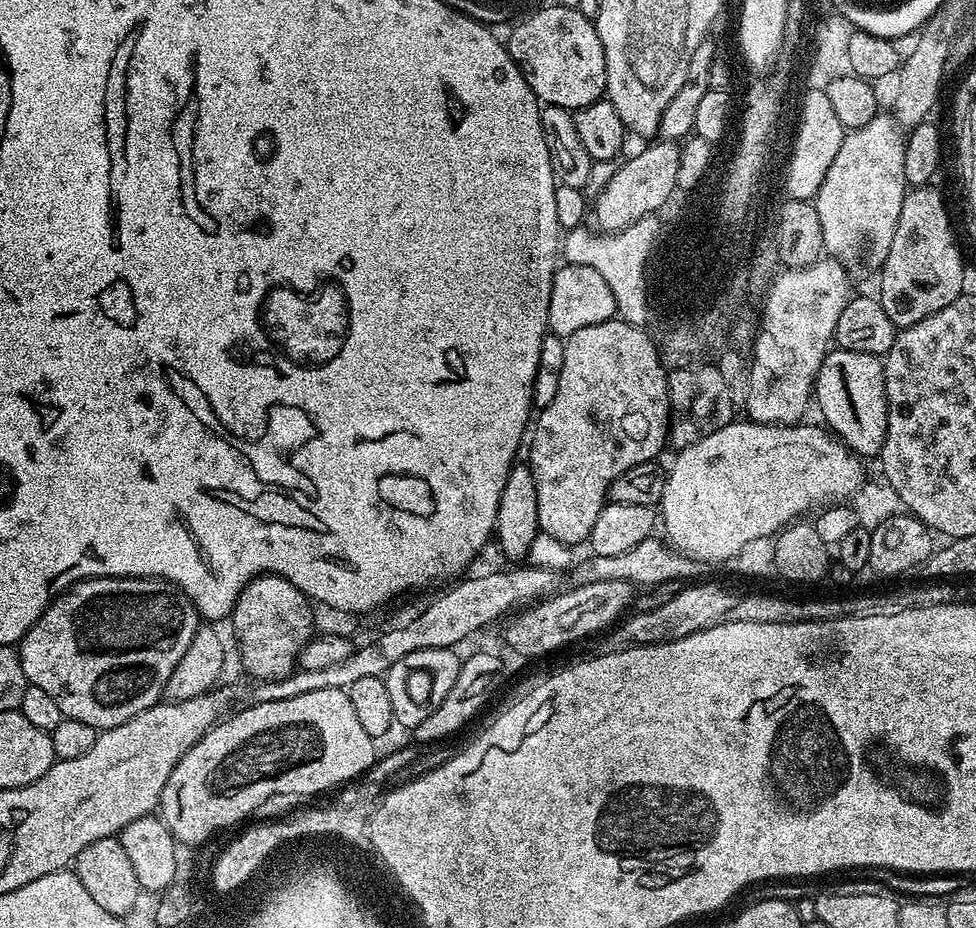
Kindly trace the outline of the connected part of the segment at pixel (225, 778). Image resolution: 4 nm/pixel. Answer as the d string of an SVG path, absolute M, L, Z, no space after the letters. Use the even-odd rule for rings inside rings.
M345 689L310 690L298 698L249 703L247 707L229 720L217 722L174 766L162 790L159 815L181 845L206 843L215 832L246 819L275 796L316 796L327 788L339 789L367 772L378 759L374 738L362 730Z

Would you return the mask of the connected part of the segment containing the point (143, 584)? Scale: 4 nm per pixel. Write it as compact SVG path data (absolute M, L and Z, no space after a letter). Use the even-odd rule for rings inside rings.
M89 576L59 593L30 626L18 645L22 670L29 684L50 694L65 718L86 722L97 730L122 726L142 710L161 703L174 666L182 662L190 638L201 627L202 617L190 597L168 580L142 576Z

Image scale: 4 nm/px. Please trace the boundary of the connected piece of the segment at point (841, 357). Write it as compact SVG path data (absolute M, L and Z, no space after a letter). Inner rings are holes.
M841 348L829 351L816 375L814 404L824 415L823 423L847 448L861 458L879 457L888 425L884 362L881 357L854 354L854 350Z

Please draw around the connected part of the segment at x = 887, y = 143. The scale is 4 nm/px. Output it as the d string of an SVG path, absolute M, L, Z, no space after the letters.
M877 114L866 126L851 129L845 135L834 162L814 198L818 219L822 222L824 250L846 270L872 268L878 270L884 265L886 254L890 254L890 242L894 242L894 230L898 230L898 214L902 214L904 193L910 185L904 173L904 142L906 136L895 119L888 114Z

